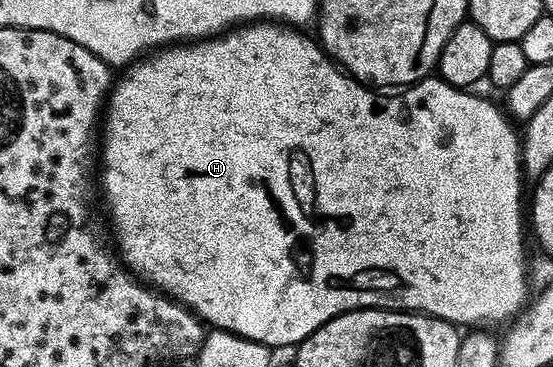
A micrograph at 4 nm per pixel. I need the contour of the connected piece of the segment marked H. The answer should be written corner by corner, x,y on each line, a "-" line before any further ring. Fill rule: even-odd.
256,22
256,23
253,23
253,24
245,24
245,25
242,25
242,26
239,26
239,27
236,27
236,28
235,28
235,29
234,29
234,30
232,30
232,31
230,31
230,32
228,32
228,33
226,33
226,34
224,34
224,35
221,35
221,36
217,36
217,37
214,37
214,38
212,38
212,39
210,39
210,40
201,40
201,41
198,41
198,42
195,42
195,43
192,43
192,44
191,44
191,45
190,45
190,46
172,46
172,47
170,47
170,48
165,48
165,49
162,49
162,50
159,50
159,51
156,51
156,52
155,52
155,53
154,53
154,55
152,55
152,56
151,56
151,57
150,57
150,58
144,58
144,59
141,59
141,60
137,60
137,61
135,61
135,63
134,63
134,64
132,64
132,65
130,65
130,67
128,67
128,68
127,68
127,69
126,69
126,71
124,71
124,72
123,72
123,73
122,73
122,75
120,75
120,76
123,76
123,75
124,75
124,76
123,76
123,77
121,77
121,78
120,78
120,80
119,80
119,77
118,77
118,80
117,80
117,83
116,83
116,84
115,84
115,85
114,85
114,87
112,87
112,89
111,89
111,95
110,95
110,97
109,97
109,99
108,99
108,101
107,101
107,103
106,103
106,105
105,105
105,119
104,119
104,120
103,120
103,121
102,121
102,124
101,124
101,172
102,172
102,168
103,168
103,196
104,196
104,198
105,198
105,199
107,199
107,208
108,208
108,210
109,210
109,211
111,211
111,228
112,228
112,230
113,230
113,231
115,231
115,240
116,240
116,241
115,241
115,240
114,240
114,243
115,243
115,244
116,244
116,245
117,245
117,252
118,252
118,255
119,255
119,256
120,256
120,257
121,257
121,259
122,259
122,261
123,261
123,263
124,263
124,264
126,264
126,265
127,265
127,270
128,270
128,272
130,272
130,273
132,273
132,274
134,274
134,275
135,275
135,276
136,276
136,277
138,277
138,279
140,279
140,280
142,280
142,281
143,281
143,283
144,283
144,284
146,284
146,285
148,285
148,286
150,286
150,287
152,287
152,288
154,288
154,289
155,289
155,291
157,291
157,292
161,292
161,293
163,293
163,295
164,295
164,296
170,296
170,297
171,297
171,299
172,299
172,300
174,300
174,301
175,301
175,303
176,303
176,304
182,304
182,305
183,305
183,307
185,307
185,308
188,308
188,310
189,310
189,311
191,311
191,312
194,312
194,313
195,313
195,315
196,315
196,316
198,316
198,317
199,317
199,319
200,319
200,320
202,320
202,321
203,321
203,323
204,323
204,325
207,325
207,326
210,326
210,327
211,327
211,328
212,328
212,329
215,329
215,330
218,330
218,331
221,331
221,332
231,332
231,333
232,333
232,334
234,334
234,336
240,336
240,337
241,337
241,338
245,338
245,339
246,339
246,340
252,340
252,341
253,341
253,342
257,342
257,343
258,343
258,344
264,344
264,346
266,346
266,348
270,348
270,349
272,349
272,350
278,350
278,348
291,348
291,347
292,347
292,348
291,348
291,349
294,349
294,348
295,348
295,347
296,347
296,346
298,346
298,345
301,345
301,344
303,344
303,343
304,343
304,342
306,342
306,340
308,340
308,339
309,339
309,338
310,338
310,336
312,336
312,334
313,334
313,333
315,333
315,332
316,332
316,331
317,331
317,330
321,330
321,329
322,329
322,328
323,328
323,327
325,327
325,325
327,325
327,324
328,324
328,323
329,323
329,322
333,322
333,321
334,321
334,320
335,320
335,319
337,319
337,318
338,318
338,316
344,316
344,315
345,315
345,313
346,313
346,312
362,312
362,311
363,311
363,309
365,309
365,308
382,308
382,309
384,309
384,310
386,310
386,311
388,311
388,312
413,312
413,313
416,313
416,314
418,314
418,315
420,315
420,316
432,316
432,317
433,317
433,318
437,318
437,319
438,319
438,320
444,320
444,321
445,321
445,322
449,322
449,323
450,323
450,324
453,324
453,325
456,325
456,326
458,326
458,327
459,327
459,328
460,328
460,329
463,329
463,330
483,330
483,329
486,329
486,328
487,328
487,327
488,327
488,326
491,326
491,325
487,325
487,324
503,324
503,323
505,323
505,324
504,324
504,325
506,325
506,324
507,324
507,323
508,323
508,322
511,322
511,321
514,321
514,320
515,320
515,319
516,319
516,317
518,317
518,316
519,316
519,315
520,315
520,313
522,313
522,312
523,312
523,311
524,311
524,309
526,309
526,308
527,308
527,307
528,307
528,304
529,304
529,296
528,296
528,300
527,300
527,236
526,236
526,234
525,234
525,233
523,233
523,184
524,184
524,185
525,185
525,177
524,177
524,175
523,175
523,146
522,146
522,143
521,143
521,136
520,136
520,133
518,133
518,134
517,134
517,133
515,133
515,128
516,128
516,125
515,125
515,124
514,124
514,123
512,123
512,121
511,121
511,120
510,120
510,119
509,119
509,116
508,116
508,113
507,113
507,112
506,112
506,111
504,111
504,109
503,109
503,108
502,108
502,107
500,107
500,105
499,105
499,108
500,108
500,109
499,109
499,108
498,108
498,106
497,106
497,105
495,105
495,104
494,104
494,102
493,102
493,101
491,101
491,100
482,100
482,98
481,98
481,97
479,97
479,96
474,96
474,94
475,94
475,92
474,92
474,91
471,91
471,90
464,90
464,89
462,89
462,88
454,88
454,86
452,86
452,85
449,85
449,84
447,84
447,83
446,83
446,81
444,81
444,80
443,80
443,79
442,79
442,78
428,78
428,79
425,79
425,80
423,80
423,81
421,81
421,82
420,82
420,83
419,83
419,84
416,84
416,85
415,85
415,87
414,87
414,88
408,88
408,89
406,89
406,91
404,91
404,92
403,92
403,93
402,93
402,94
380,94
380,93
379,93
379,92
378,92
378,91
375,91
375,90
372,90
372,89
371,89
371,88
370,88
370,87
368,87
368,85
367,85
367,84
366,84
366,83
363,83
363,82
360,82
360,84
358,84
358,82
357,82
357,81
355,81
355,80
358,80
358,79
355,79
355,78
352,78
352,77
351,77
351,76
350,76
350,75
348,75
348,73
347,73
347,72
346,72
346,71
344,71
344,69
343,69
343,68
342,68
342,67
340,67
340,65
339,65
339,64
338,64
338,63
336,63
336,61
334,61
334,60
332,60
332,59
331,59
331,57
330,57
330,56
328,56
328,55
327,55
327,53
326,53
326,52
324,52
324,51
323,51
323,49
322,49
322,47
321,47
321,44
320,44
320,41
319,41
319,40
318,40
318,39
315,39
315,38
312,38
312,40
310,40
310,38
309,38
309,37
307,37
307,36
306,36
306,35
307,35
307,34
308,34
308,33
307,33
307,32
306,32
306,31
303,31
303,30
300,30
300,29
298,29
298,28
293,28
293,27
290,27
290,26
288,26
288,25
286,25
286,24
281,24
281,23
278,23
278,22

